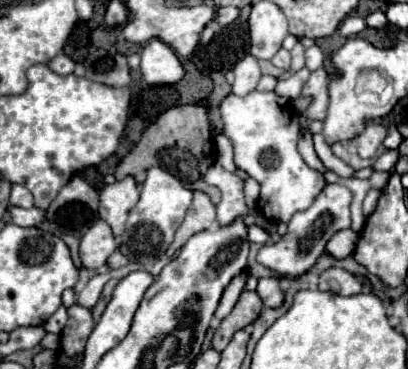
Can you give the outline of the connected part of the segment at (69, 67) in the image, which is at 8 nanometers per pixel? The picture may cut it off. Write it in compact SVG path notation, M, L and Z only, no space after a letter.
M57 55L57 57L49 63L49 67L51 67L51 71L55 71L55 73L59 73L59 75L69 75L69 73L73 73L75 63L73 63L67 55Z

